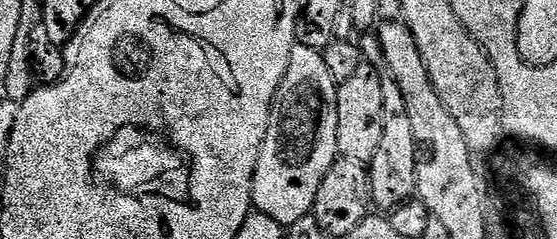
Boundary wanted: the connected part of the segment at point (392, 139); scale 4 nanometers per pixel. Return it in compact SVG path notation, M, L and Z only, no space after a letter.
M388 73L381 77L381 96L383 97L383 141L379 141L379 149L375 157L369 160L369 197L374 208L382 207L382 212L392 212L394 208L400 207L414 198L417 189L417 164L419 156L419 144L415 133L411 129L411 116L407 113L407 101L403 101L403 92L399 84Z

